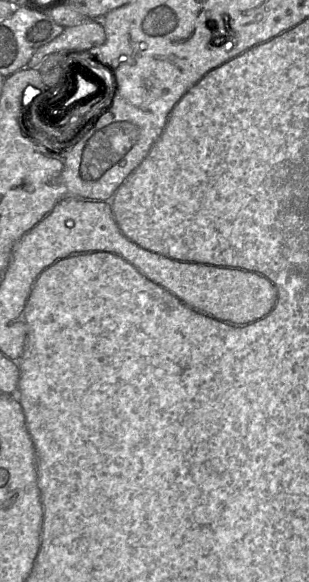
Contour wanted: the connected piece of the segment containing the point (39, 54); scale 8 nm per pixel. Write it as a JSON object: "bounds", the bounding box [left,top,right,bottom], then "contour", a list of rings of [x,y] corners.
{"bounds":[27,20,106,69],"contour":[[[85,20],[82,23],[66,27],[62,34],[56,37],[48,44],[40,47],[31,57],[27,67],[37,69],[38,66],[47,58],[49,55],[55,53],[77,53],[77,52],[88,52],[91,49],[101,46],[106,41],[105,29],[102,25],[101,20]]]}

